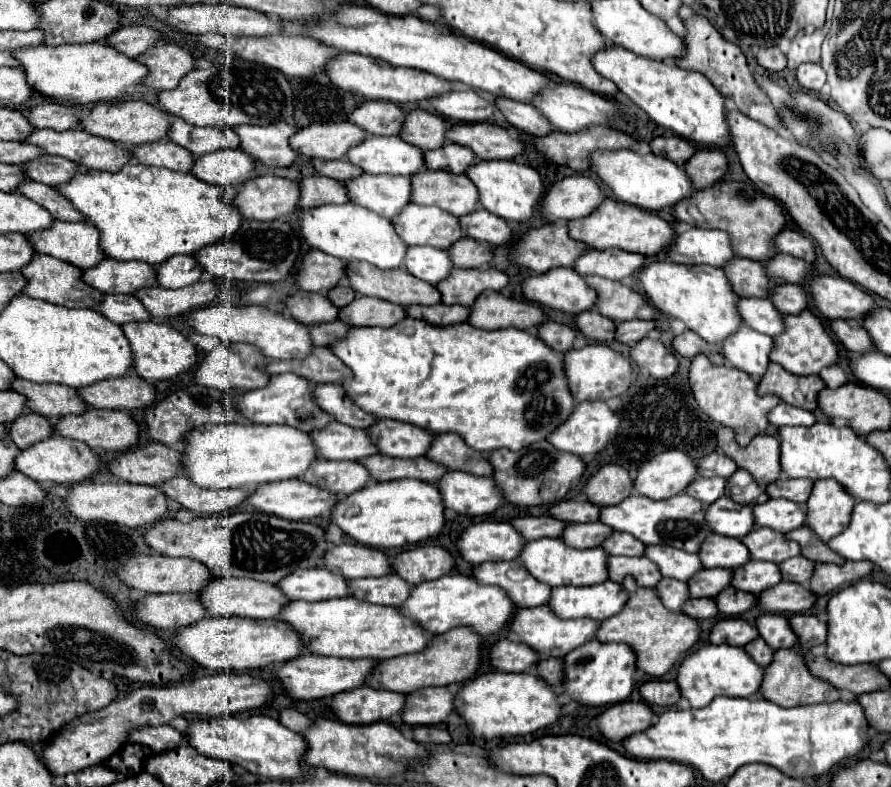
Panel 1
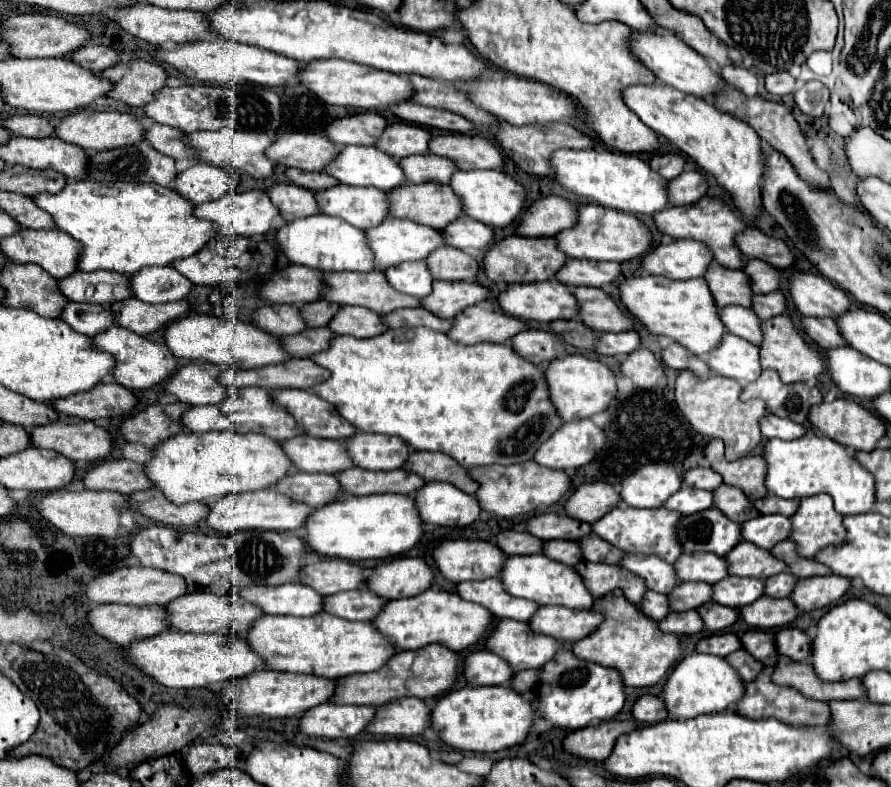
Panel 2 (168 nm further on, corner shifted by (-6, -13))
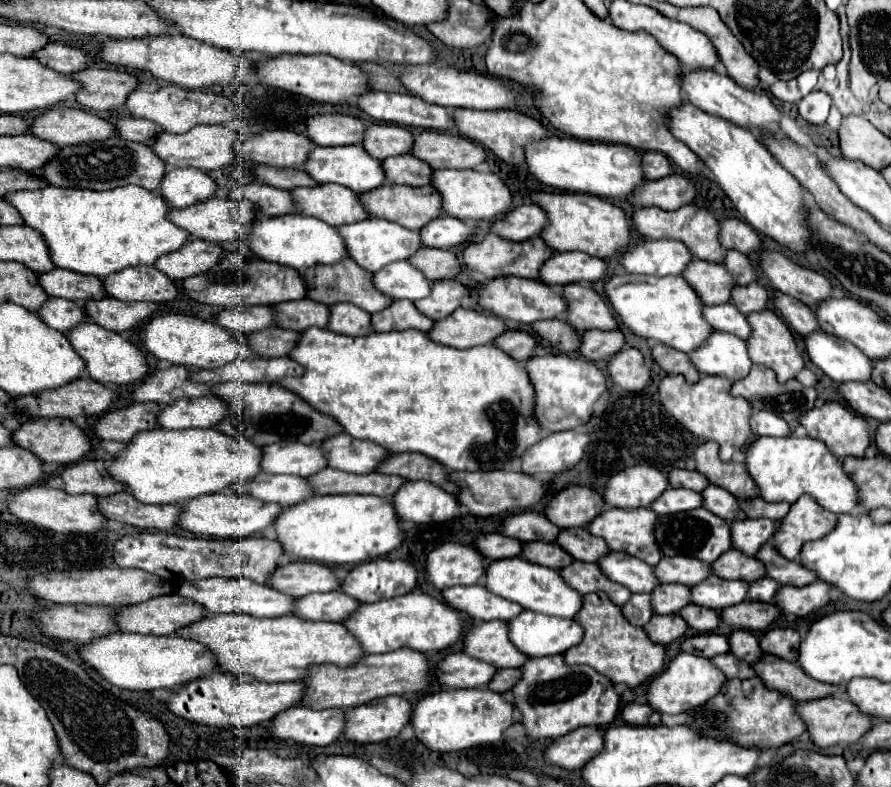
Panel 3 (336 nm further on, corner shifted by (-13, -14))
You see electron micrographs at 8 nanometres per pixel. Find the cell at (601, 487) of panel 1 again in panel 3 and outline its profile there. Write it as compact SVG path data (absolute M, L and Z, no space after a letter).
M568 485L548 499L544 517L560 529L586 527L602 511L602 507L602 495L598 495L590 487Z

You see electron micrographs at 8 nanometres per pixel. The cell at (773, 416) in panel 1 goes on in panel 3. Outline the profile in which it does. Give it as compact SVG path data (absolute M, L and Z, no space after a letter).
M758 411L750 417L750 429L754 435L770 435L770 437L786 437L790 435L788 423L770 411Z

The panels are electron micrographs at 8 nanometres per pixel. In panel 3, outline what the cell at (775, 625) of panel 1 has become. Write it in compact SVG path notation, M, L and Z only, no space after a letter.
M732 631L728 635L728 641L730 641L730 647L732 647L732 655L736 655L740 661L746 661L746 663L754 663L756 659L760 659L764 653L760 649L760 643L758 643L758 637L750 631Z

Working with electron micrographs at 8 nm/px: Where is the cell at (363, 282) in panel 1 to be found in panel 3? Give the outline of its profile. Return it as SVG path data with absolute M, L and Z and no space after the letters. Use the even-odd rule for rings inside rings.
M348 257L340 259L340 263L334 263L334 265L310 267L308 271L302 273L302 279L306 283L306 297L310 297L312 301L318 301L318 303L324 303L324 305L334 305L334 303L340 303L340 301L348 301L348 303L354 303L356 307L360 307L368 313L376 313L376 311L382 311L384 307L388 307L392 303L390 297L382 295L372 285L372 273L358 267ZM308 283L310 283L310 289L308 289Z

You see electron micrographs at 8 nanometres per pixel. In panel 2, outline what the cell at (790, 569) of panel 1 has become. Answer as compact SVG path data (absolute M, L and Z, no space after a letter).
M781 572L781 574L777 574L765 582L765 594L771 598L787 598L795 590L797 582L799 580L793 578L793 574Z

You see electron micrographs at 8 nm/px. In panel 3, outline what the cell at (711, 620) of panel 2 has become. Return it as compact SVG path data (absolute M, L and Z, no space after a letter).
M688 605L684 607L684 611L678 611L680 617L688 623L688 627L692 627L698 633L708 633L714 631L720 625L720 615L718 611L706 609L706 607L696 607L696 605Z

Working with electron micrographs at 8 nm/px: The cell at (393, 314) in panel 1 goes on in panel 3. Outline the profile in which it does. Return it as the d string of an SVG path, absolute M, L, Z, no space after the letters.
M336 303L330 307L330 319L328 319L328 329L334 333L344 333L352 337L368 335L372 333L370 325L370 313L364 309L350 305L350 303Z

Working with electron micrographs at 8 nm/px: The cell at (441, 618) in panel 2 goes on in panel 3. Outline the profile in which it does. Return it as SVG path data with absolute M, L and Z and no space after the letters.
M410 591L408 595L360 605L360 611L342 625L348 629L350 635L356 637L362 651L366 653L390 653L404 647L430 653L448 649L462 637L464 617L460 611L448 607L444 601L438 601L426 593Z

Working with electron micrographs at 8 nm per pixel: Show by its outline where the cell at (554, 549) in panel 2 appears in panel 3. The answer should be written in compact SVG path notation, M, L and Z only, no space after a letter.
M540 541L522 543L522 555L520 557L528 559L530 563L540 563L544 567L556 567L556 571L574 561L556 543L540 543Z

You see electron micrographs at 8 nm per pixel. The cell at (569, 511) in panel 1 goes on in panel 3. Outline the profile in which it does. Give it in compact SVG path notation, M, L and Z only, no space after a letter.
M524 511L516 515L506 515L502 521L502 533L522 543L528 543L528 541L552 543L558 537L560 529L552 525L544 515Z

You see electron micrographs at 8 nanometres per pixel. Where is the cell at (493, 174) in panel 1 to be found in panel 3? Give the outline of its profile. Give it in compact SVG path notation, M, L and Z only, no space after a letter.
M436 169L432 173L430 185L442 195L442 211L456 219L492 221L494 217L500 217L506 211L510 211L510 205L512 205L512 195L508 187L494 173L480 173L474 169L462 169L462 171L460 169Z

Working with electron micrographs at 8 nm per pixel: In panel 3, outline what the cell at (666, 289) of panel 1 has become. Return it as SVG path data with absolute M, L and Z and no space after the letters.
M614 275L604 283L604 291L606 291L606 297L608 297L612 309L620 317L620 321L638 337L656 339L668 347L674 347L676 351L688 353L688 351L694 351L696 347L700 347L712 333L712 327L702 317L702 301L698 299L698 295L692 291L692 287L682 277L658 279L658 277L648 277L648 275L646 277L644 275Z

